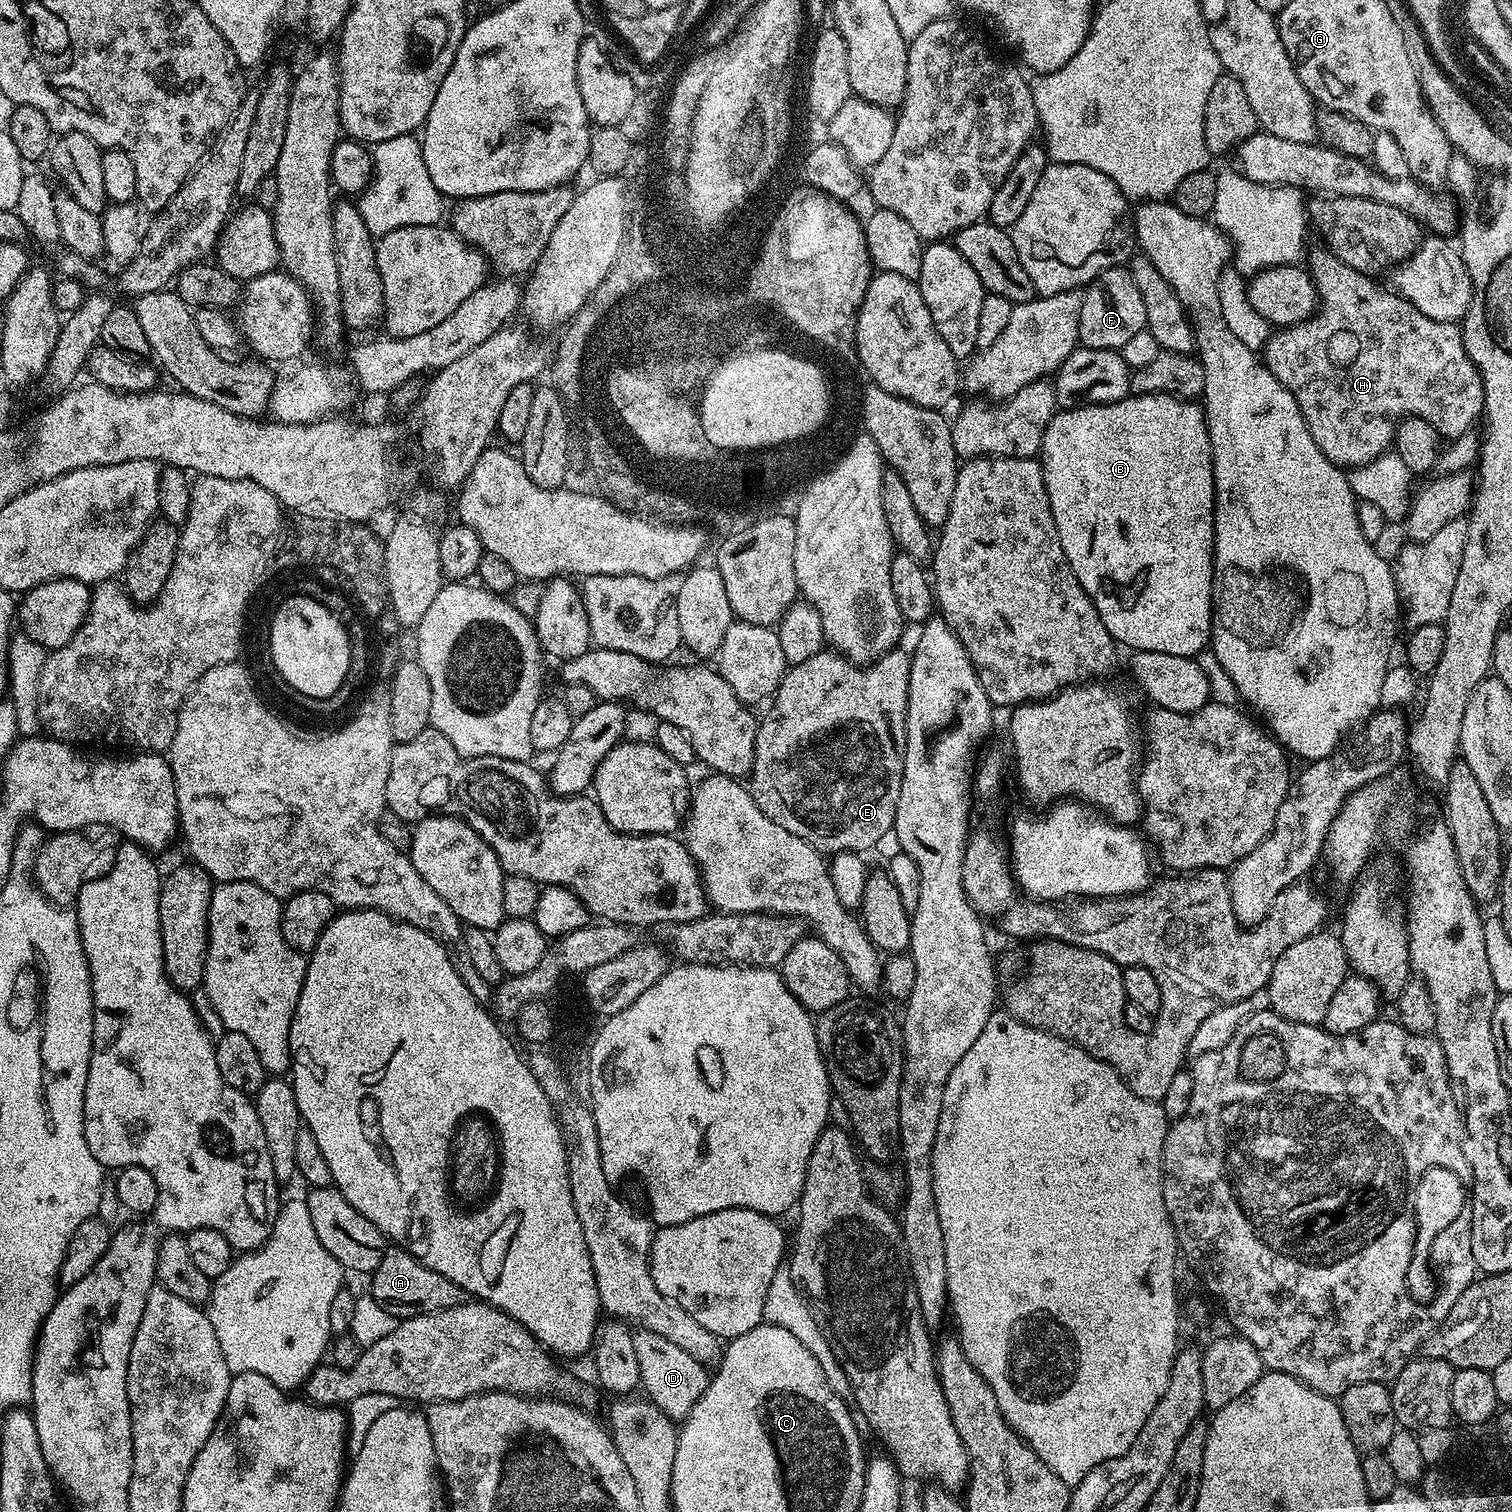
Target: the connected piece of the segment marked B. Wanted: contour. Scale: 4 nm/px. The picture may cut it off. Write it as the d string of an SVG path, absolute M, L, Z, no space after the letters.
M1165 392L1158 394L1142 394L1141 396L1128 395L1124 400L1110 402L1109 404L1083 404L1080 408L1065 408L1057 411L1051 422L1046 426L1046 434L1042 438L1042 446L1038 453L1040 467L1044 469L1044 481L1046 482L1046 494L1050 494L1050 506L1052 507L1052 517L1054 526L1058 530L1058 538L1062 542L1062 550L1070 562L1070 570L1078 578L1082 590L1094 602L1102 622L1106 622L1106 630L1110 630L1113 640L1117 645L1128 647L1128 650L1138 652L1157 652L1158 654L1178 654L1179 656L1199 657L1200 653L1209 647L1212 638L1212 567L1214 566L1214 510L1216 509L1216 479L1212 469L1212 443L1208 433L1208 417L1204 414L1204 409L1199 403L1188 398L1171 396Z

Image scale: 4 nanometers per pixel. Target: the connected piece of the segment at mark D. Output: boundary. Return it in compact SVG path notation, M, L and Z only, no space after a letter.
M636 1330L633 1331L632 1337L634 1351L638 1354L640 1383L643 1391L648 1391L645 1392L647 1399L657 1404L672 1421L683 1421L706 1390L710 1379L709 1369L694 1358L690 1358L690 1354L680 1352L678 1346L674 1346L674 1342L666 1342L666 1338L658 1334Z

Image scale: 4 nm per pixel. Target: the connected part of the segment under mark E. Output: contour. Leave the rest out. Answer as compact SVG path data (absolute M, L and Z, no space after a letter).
M825 650L814 654L814 658L807 658L806 662L798 662L791 665L788 671L784 673L782 682L776 687L775 696L771 697L770 704L773 708L769 710L768 717L759 721L756 729L756 745L754 746L754 762L752 763L752 771L750 773L750 791L754 802L762 810L762 814L766 814L766 818L770 818L774 822L778 822L778 826L782 826L782 830L790 830L790 834L798 834L798 838L802 838L802 842L810 842L810 846L814 846L822 854L835 854L837 852L858 852L867 853L867 848L872 848L884 835L892 832L892 823L894 822L894 814L898 806L898 794L902 794L902 766L904 765L904 747L906 746L906 710L908 709L908 691L910 690L910 666L912 665L912 657L907 651L893 650L886 653L882 659L874 661L873 664L861 666L851 664L844 656L835 650Z

